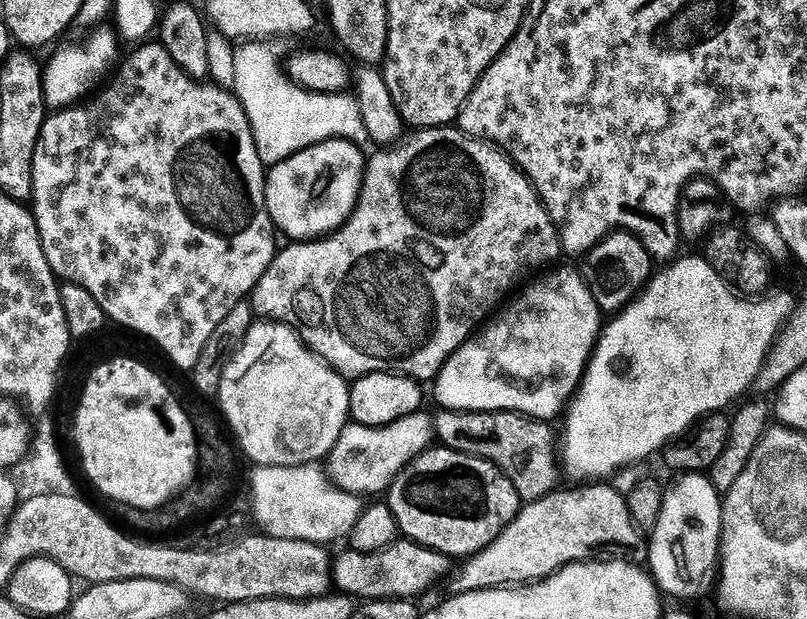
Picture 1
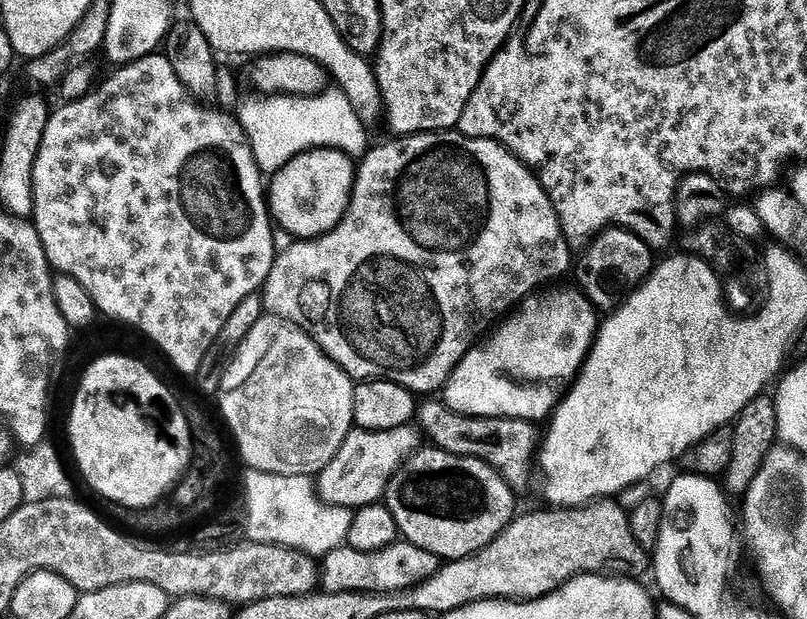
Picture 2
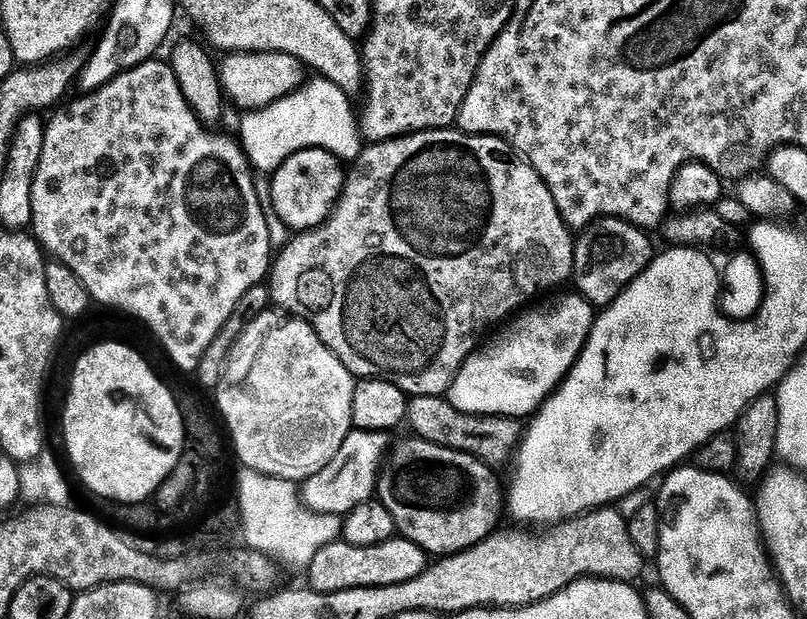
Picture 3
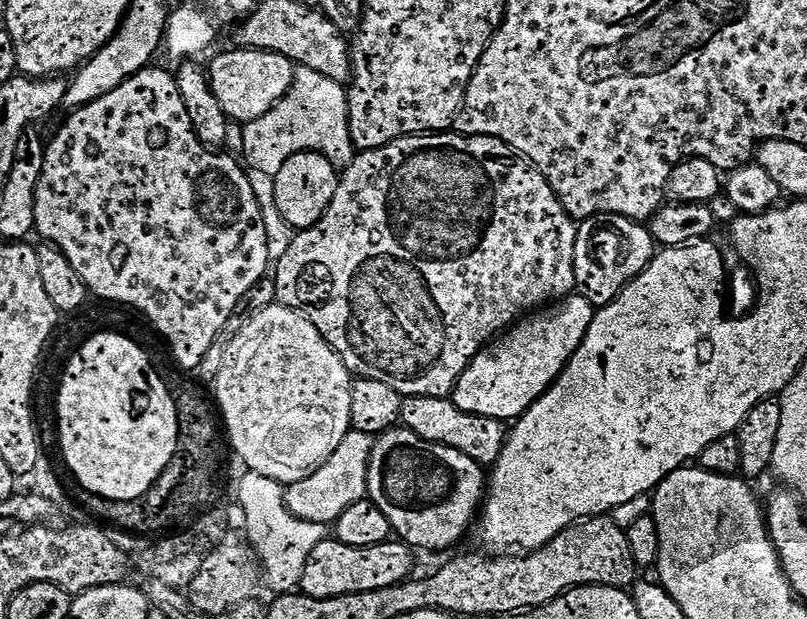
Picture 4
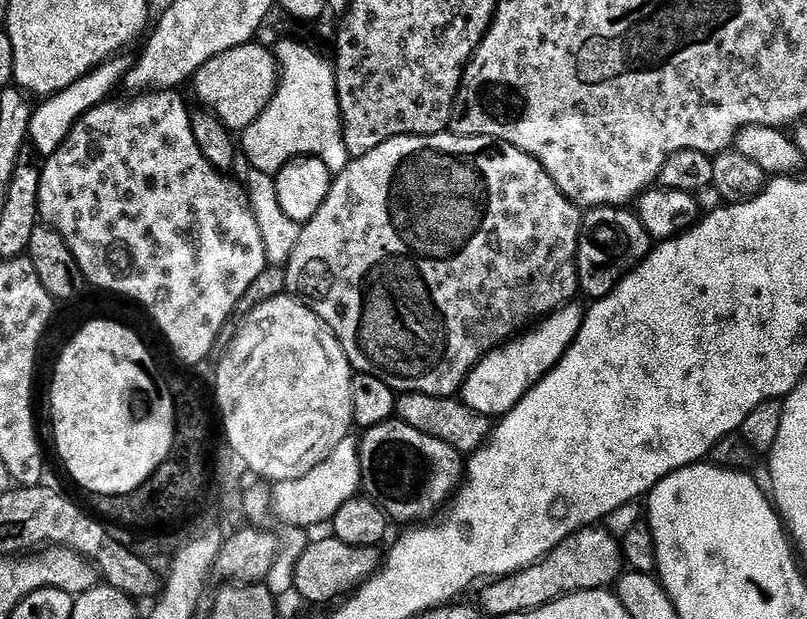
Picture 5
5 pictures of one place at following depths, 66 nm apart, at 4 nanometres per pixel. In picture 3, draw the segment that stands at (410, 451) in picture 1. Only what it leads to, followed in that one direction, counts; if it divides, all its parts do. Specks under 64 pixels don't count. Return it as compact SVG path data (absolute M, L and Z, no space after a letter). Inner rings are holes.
M349 432L346 442L342 442L342 450L334 454L330 466L303 481L302 497L306 507L320 514L345 517L359 504L373 499L377 495L376 483L380 480L380 467L388 452L388 439L390 436L386 432Z

